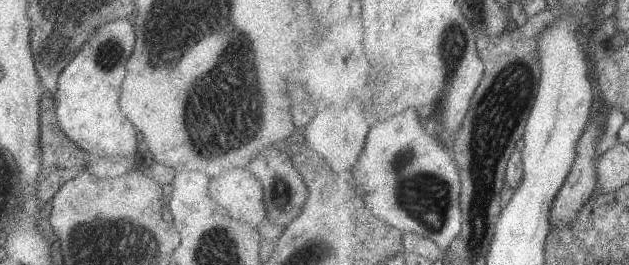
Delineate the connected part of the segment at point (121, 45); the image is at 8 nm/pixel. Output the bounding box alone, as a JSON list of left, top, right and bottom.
[52,18,136,157]

